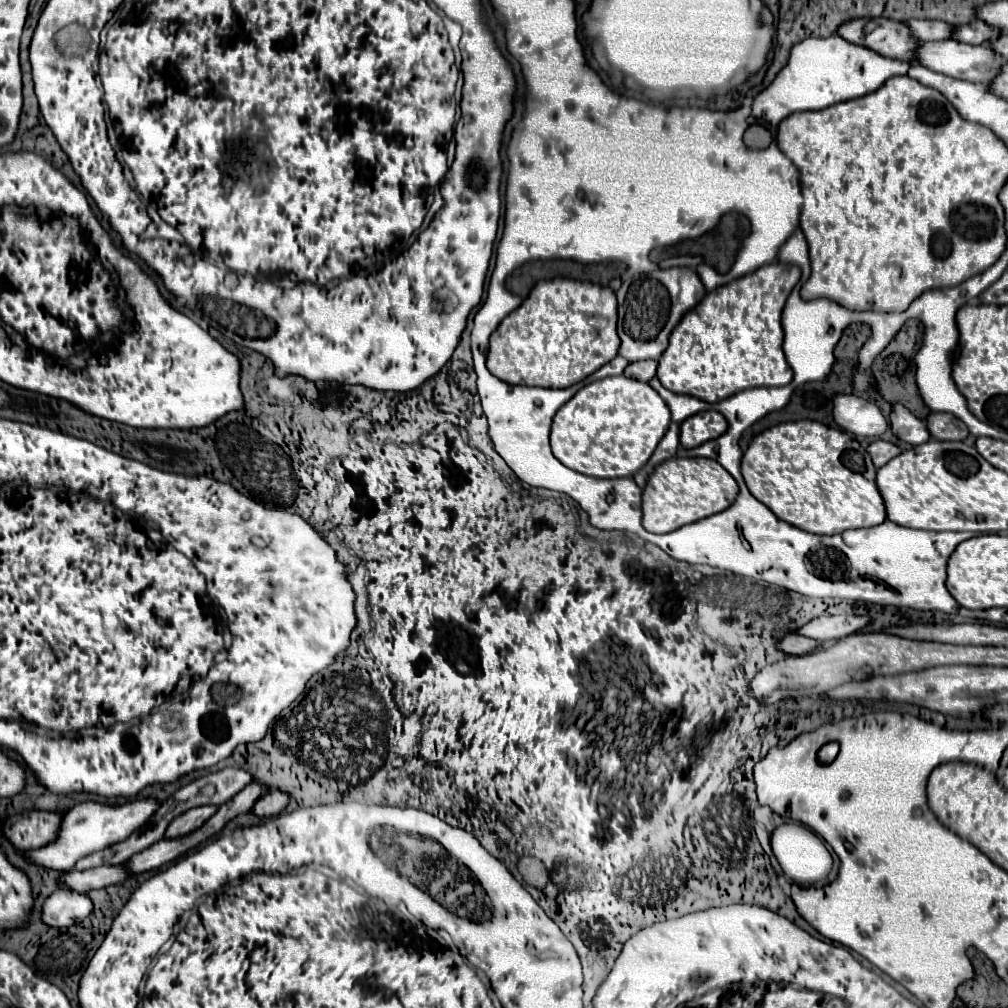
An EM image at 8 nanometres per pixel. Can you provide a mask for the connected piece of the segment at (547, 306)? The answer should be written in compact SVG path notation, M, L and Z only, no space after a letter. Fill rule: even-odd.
M552 279L532 287L528 297L492 333L486 367L498 379L512 385L570 387L618 355L616 295L610 287Z

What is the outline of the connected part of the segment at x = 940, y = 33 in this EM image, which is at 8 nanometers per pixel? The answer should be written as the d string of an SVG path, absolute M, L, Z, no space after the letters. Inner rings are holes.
M910 19L904 23L910 27L910 33L914 33L914 39L918 41L942 41L942 39L950 39L952 35L952 25L944 21Z

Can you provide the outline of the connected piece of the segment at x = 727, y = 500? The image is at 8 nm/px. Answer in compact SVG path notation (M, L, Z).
M672 457L654 469L644 487L642 525L650 533L670 533L680 529L682 525L700 521L728 509L736 495L738 485L734 477L718 461L704 457Z

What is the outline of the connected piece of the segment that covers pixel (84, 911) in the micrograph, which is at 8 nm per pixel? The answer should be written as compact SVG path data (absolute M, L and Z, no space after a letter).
M56 889L42 905L42 921L50 927L68 927L82 921L92 911L92 901L68 889Z

